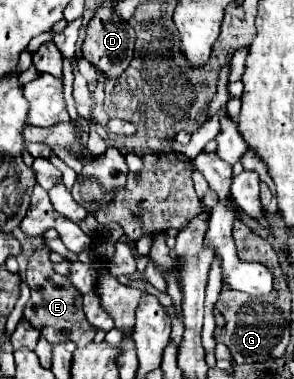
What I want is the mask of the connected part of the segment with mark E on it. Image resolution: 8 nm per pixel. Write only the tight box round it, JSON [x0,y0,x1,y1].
[23,245,97,347]

